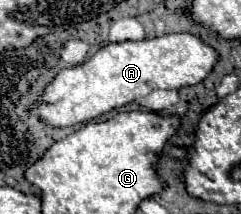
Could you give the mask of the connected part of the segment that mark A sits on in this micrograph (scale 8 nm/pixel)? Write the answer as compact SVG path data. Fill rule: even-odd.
M171 33L143 41L109 43L101 47L89 61L69 69L61 69L55 81L45 89L43 99L33 113L53 127L71 127L89 123L95 117L129 105L153 89L181 89L201 83L219 61L219 53L191 33Z

